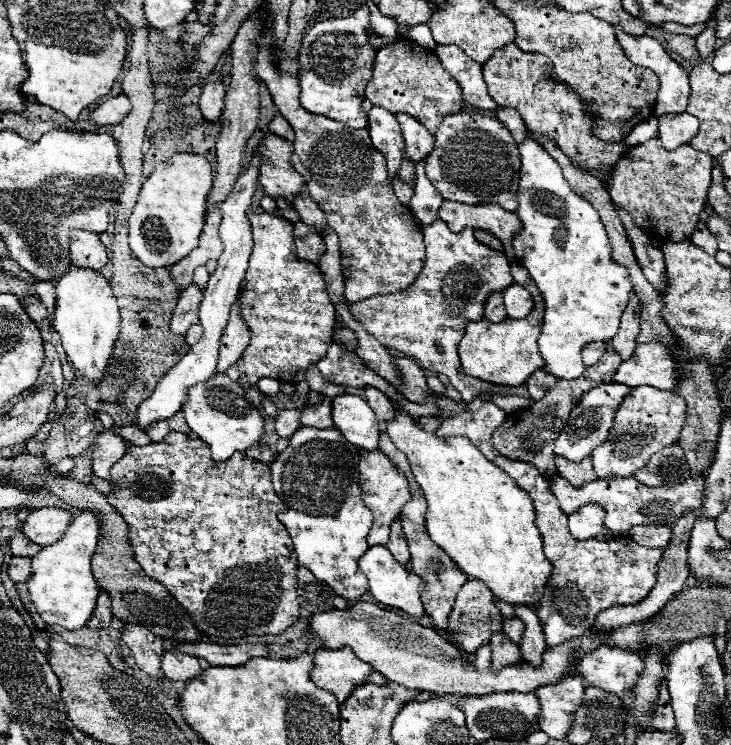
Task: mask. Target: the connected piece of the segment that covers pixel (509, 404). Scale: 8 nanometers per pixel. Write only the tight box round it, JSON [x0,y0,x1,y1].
[492,396,532,414]

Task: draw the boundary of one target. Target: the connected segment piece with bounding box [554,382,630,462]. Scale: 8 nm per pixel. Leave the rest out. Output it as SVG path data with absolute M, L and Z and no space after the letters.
M610 382L610 384L598 384L594 390L588 390L578 404L574 406L574 410L570 412L570 418L564 426L564 430L560 432L556 444L554 444L554 454L568 458L570 462L580 462L586 456L592 454L592 450L600 444L606 442L614 416L616 416L616 408L622 404L622 400L626 398L626 394L630 392L628 386Z

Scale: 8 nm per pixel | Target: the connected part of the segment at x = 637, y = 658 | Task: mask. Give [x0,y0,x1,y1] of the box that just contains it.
[576,644,644,700]

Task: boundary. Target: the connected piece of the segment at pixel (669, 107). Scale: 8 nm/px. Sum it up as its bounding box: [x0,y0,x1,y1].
[616,28,690,116]

